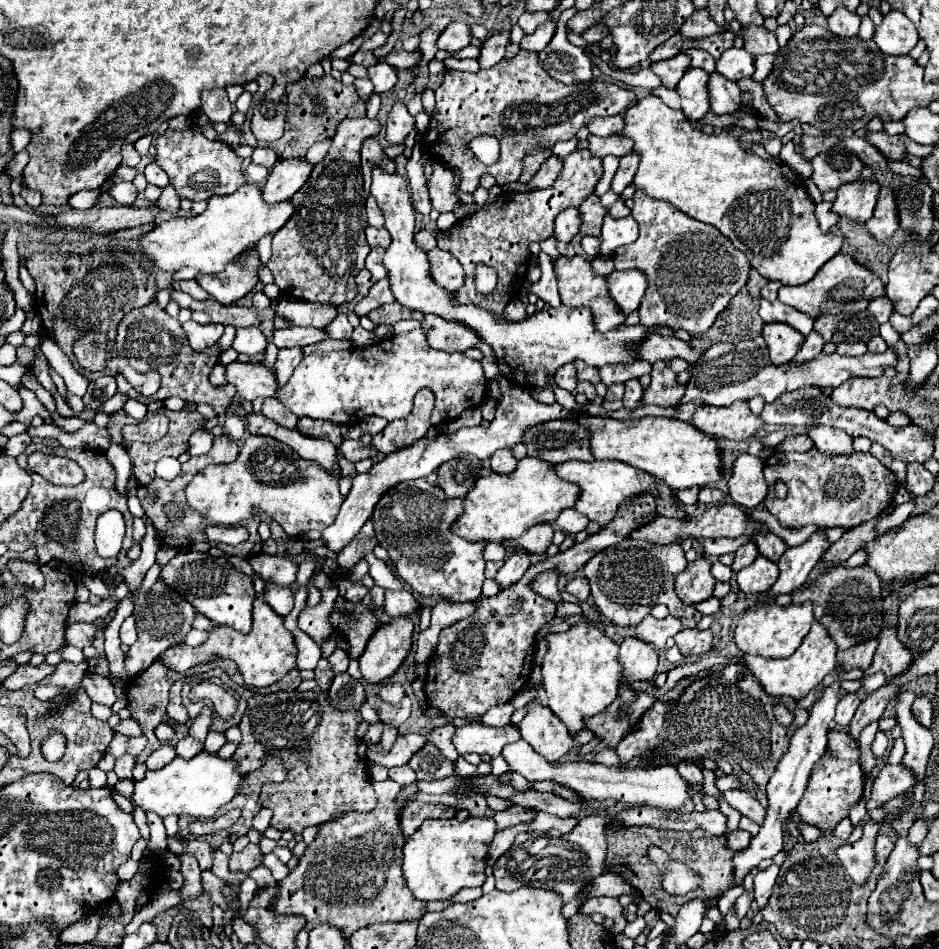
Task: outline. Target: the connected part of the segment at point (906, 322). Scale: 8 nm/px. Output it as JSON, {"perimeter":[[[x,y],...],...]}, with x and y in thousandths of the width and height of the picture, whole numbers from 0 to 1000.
{"perimeter":[[[955,329],[949,332],[947,339],[958,352],[965,351],[973,344],[969,333],[962,333]]]}

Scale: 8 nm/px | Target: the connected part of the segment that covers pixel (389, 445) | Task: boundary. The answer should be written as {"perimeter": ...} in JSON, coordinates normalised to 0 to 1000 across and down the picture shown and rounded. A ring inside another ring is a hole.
{"perimeter":[[[447,410],[443,414],[443,425],[439,435],[432,442],[422,442],[415,444],[409,454],[405,454],[403,458],[396,460],[396,469],[413,479],[422,473],[435,471],[441,465],[449,463],[454,458],[454,454],[458,452],[458,435],[462,431],[462,414],[458,410]]]}

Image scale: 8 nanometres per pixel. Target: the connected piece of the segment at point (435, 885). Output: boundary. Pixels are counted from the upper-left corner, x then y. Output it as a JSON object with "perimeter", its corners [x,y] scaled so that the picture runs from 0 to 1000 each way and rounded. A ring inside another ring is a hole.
{"perimeter":[[[498,861],[494,865],[486,863],[456,863],[447,869],[447,874],[437,880],[428,893],[430,899],[430,926],[435,937],[441,941],[447,949],[462,949],[462,947],[479,947],[483,941],[488,941],[492,935],[511,935],[518,926],[515,914],[518,914],[518,899],[520,890],[524,888],[524,882],[528,878],[528,865],[526,861]]]}

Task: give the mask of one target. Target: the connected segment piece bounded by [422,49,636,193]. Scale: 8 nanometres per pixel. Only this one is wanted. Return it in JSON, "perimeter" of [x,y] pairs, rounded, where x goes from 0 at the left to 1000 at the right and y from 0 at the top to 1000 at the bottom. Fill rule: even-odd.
{"perimeter":[[[554,52],[552,58],[545,62],[535,62],[522,73],[511,73],[509,77],[492,77],[492,75],[475,75],[473,87],[464,94],[464,115],[458,123],[458,136],[449,144],[449,155],[454,161],[462,161],[464,168],[475,170],[481,178],[490,180],[492,191],[490,197],[492,201],[505,203],[509,197],[509,189],[515,182],[522,182],[530,195],[545,193],[554,187],[556,182],[556,170],[562,161],[569,157],[586,157],[592,149],[605,149],[611,144],[611,140],[622,134],[630,123],[647,123],[647,121],[658,121],[673,113],[677,109],[677,100],[671,94],[662,94],[658,90],[630,83],[626,87],[611,87],[611,90],[601,90],[586,81],[577,71],[573,56],[558,54]],[[507,142],[526,142],[532,149],[532,168],[526,174],[515,174],[507,168],[498,151]]]}

